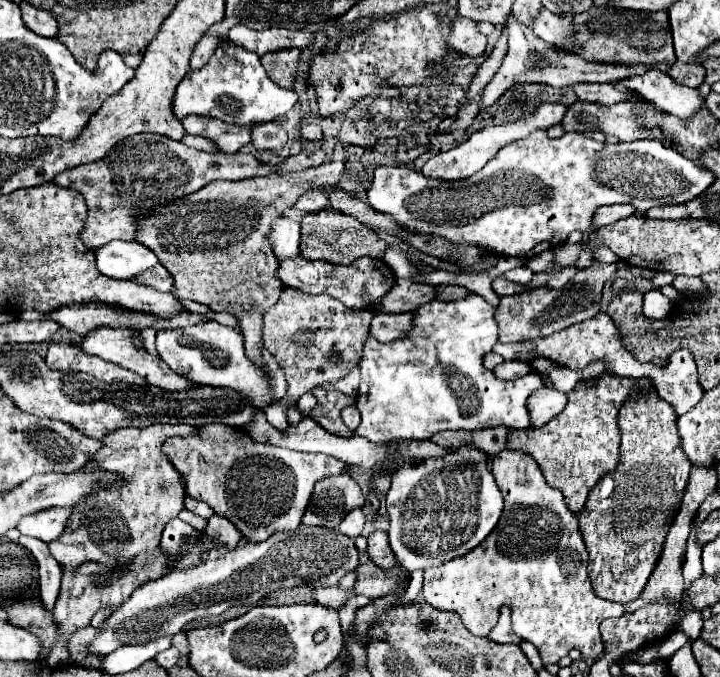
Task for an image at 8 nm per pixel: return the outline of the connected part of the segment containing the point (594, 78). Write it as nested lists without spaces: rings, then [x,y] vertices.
[[[512,13],[506,19],[506,25],[508,25],[508,53],[502,61],[502,67],[494,75],[494,79],[484,87],[480,111],[494,105],[510,87],[514,87],[518,83],[542,83],[542,85],[550,85],[550,87],[570,87],[574,83],[614,83],[614,81],[622,81],[626,77],[636,77],[636,75],[648,73],[650,69],[658,69],[662,73],[668,73],[668,69],[672,65],[672,63],[606,65],[606,63],[598,63],[598,61],[584,61],[582,57],[578,57],[574,53],[554,51],[552,45],[534,37],[532,29],[528,29],[526,25],[520,25],[520,21],[514,21]]]

